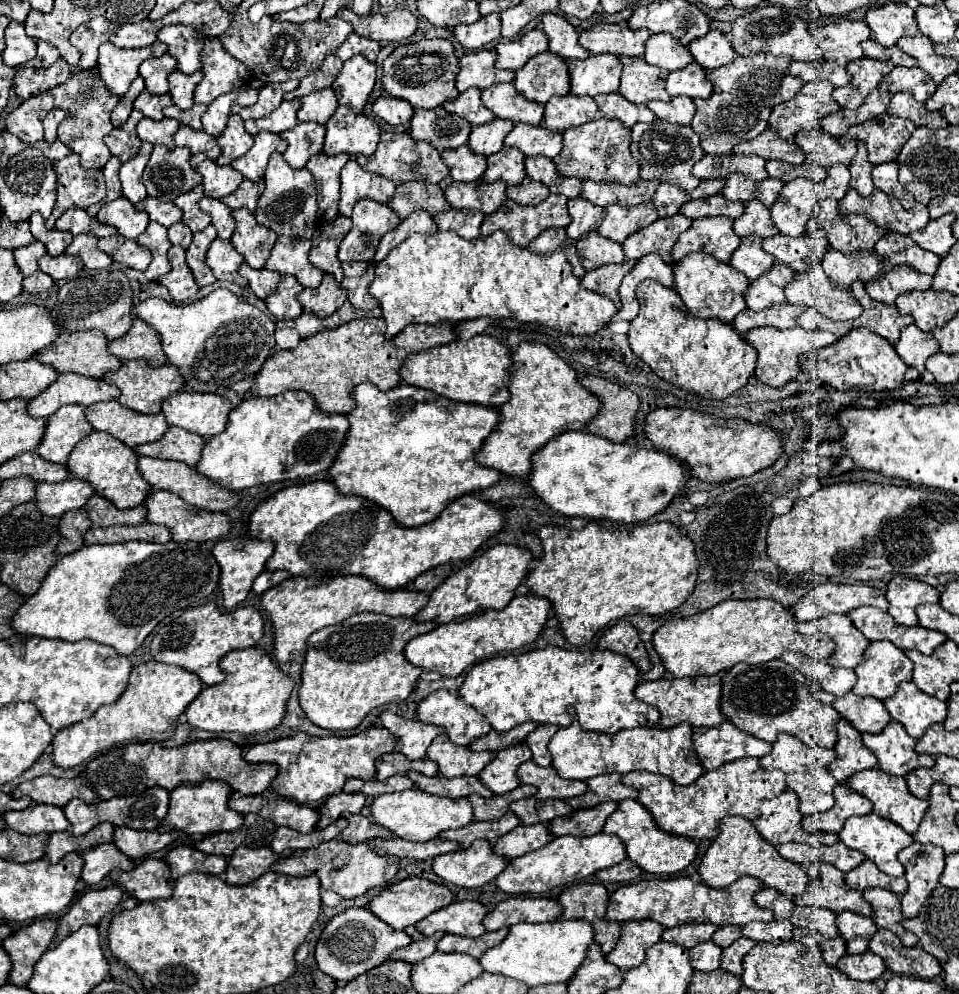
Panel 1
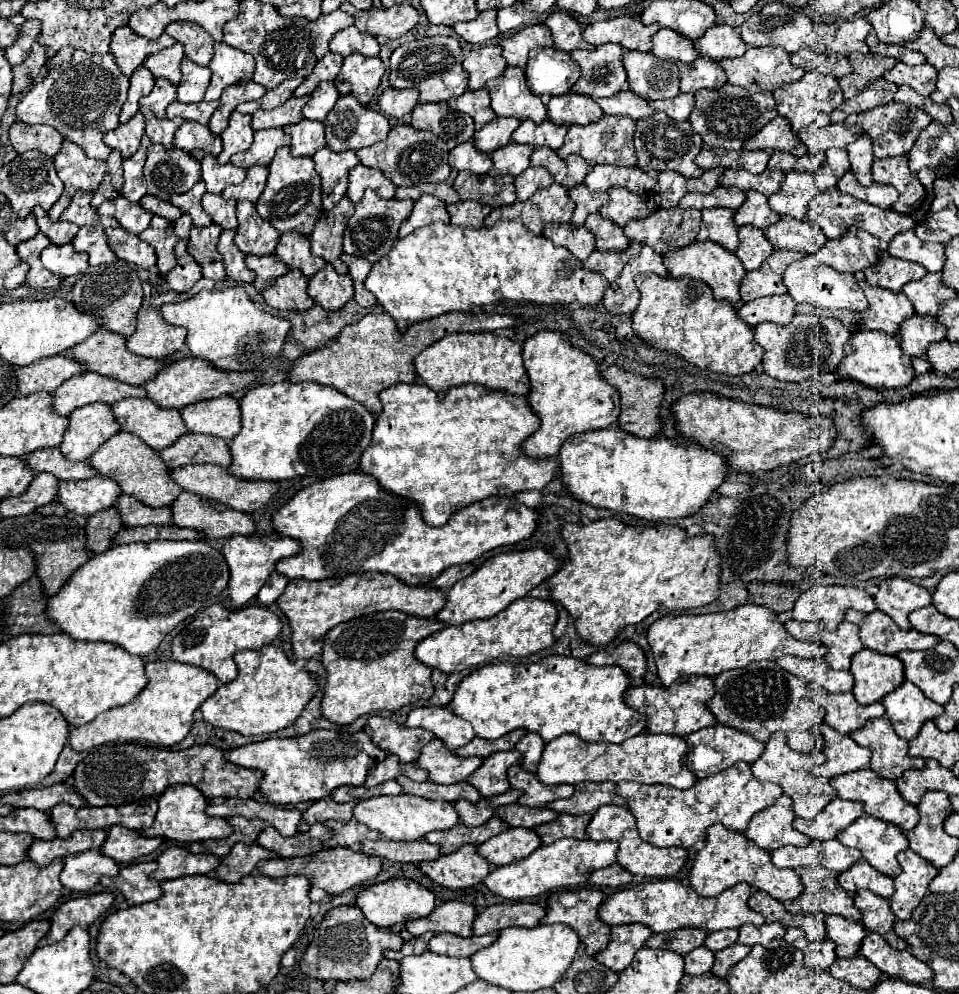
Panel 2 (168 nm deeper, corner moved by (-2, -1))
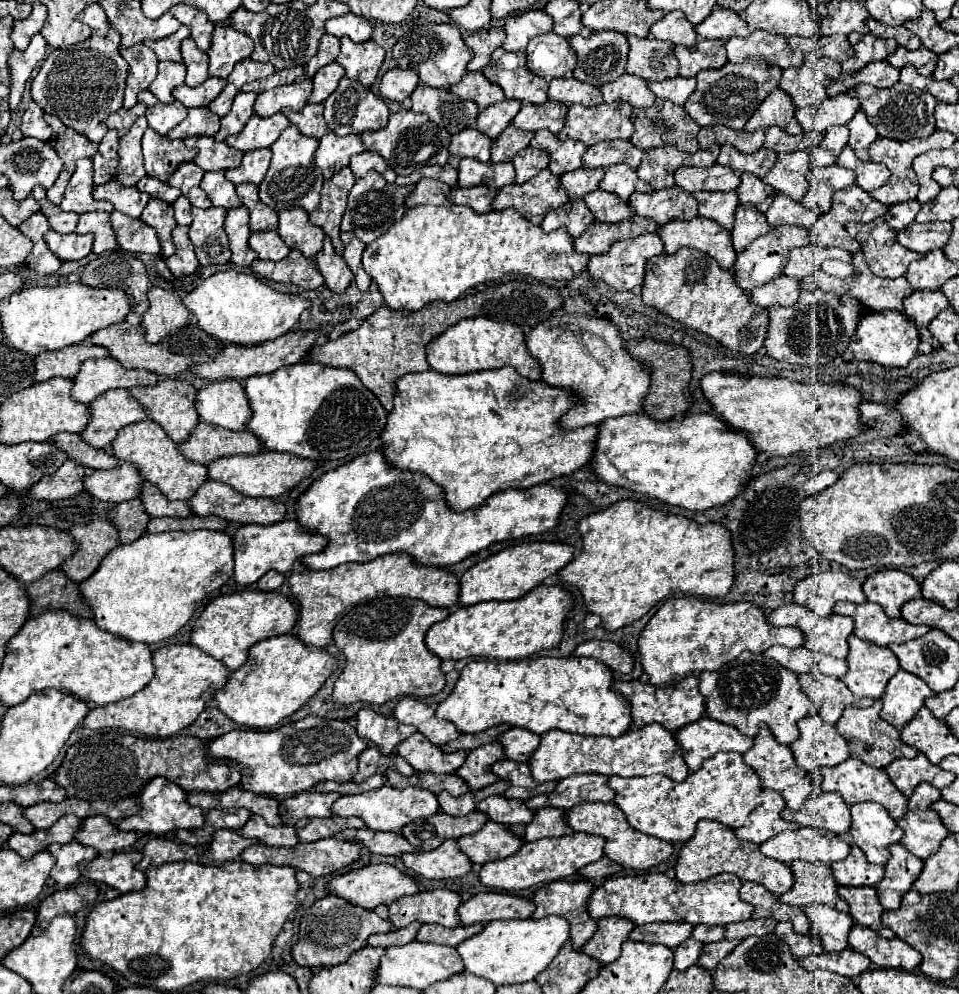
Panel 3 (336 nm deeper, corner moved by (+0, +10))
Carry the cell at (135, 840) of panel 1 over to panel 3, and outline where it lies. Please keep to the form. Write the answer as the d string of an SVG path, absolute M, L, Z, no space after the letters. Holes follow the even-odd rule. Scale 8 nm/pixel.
M96 815L84 819L84 827L76 835L78 843L94 847L98 853L122 851L136 843L134 831L120 831L108 817Z

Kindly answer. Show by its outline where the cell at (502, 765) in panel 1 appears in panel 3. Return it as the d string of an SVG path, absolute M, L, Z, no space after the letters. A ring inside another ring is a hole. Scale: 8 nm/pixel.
M492 741L488 745L468 751L464 765L456 773L468 783L472 791L476 791L498 781L498 777L492 773L492 765L500 759L504 759L504 749L498 741Z

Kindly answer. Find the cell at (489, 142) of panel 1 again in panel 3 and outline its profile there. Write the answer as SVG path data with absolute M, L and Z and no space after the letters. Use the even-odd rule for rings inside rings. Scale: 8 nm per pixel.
M504 99L498 105L486 107L484 111L480 111L480 115L476 119L478 131L488 135L490 139L496 139L512 123L512 119L520 111L520 107L522 107L520 101L510 101L510 99Z

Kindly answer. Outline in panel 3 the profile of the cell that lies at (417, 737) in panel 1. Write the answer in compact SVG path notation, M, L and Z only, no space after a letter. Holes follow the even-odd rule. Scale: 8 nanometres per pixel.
M368 707L360 709L356 715L356 731L362 739L372 741L380 747L382 753L390 755L396 751L398 743L416 733L418 729L414 725L404 725L394 717L384 717Z

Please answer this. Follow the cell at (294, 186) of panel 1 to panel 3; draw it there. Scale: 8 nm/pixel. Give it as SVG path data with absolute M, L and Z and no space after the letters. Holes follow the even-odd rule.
M292 125L286 127L280 137L274 141L272 149L272 161L268 167L266 177L260 183L260 199L266 203L270 209L284 211L292 207L300 207L306 213L312 213L316 205L320 203L320 191L322 191L322 173L314 163L314 151L318 147L318 139L314 137L302 137Z

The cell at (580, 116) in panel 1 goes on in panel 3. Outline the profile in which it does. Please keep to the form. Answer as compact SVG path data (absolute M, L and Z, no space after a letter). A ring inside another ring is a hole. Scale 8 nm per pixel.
M560 77L560 79L550 81L548 99L558 101L566 107L570 107L574 103L580 103L584 107L596 107L602 103L602 95L600 95L598 87L594 87L590 83L582 83L574 77L570 77L570 79Z

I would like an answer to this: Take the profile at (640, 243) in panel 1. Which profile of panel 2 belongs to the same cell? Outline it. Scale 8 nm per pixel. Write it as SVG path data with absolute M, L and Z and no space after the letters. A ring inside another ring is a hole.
M668 208L656 210L648 218L630 220L624 226L624 232L630 240L638 240L660 254L670 252L672 248L682 248L696 240L700 230L700 210L696 208Z

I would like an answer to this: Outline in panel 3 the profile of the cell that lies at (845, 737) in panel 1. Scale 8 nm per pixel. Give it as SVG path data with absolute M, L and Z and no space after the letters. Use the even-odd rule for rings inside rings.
M806 715L798 721L800 737L790 745L796 763L814 771L824 765L838 765L850 757L848 743L830 723L824 723L818 715Z

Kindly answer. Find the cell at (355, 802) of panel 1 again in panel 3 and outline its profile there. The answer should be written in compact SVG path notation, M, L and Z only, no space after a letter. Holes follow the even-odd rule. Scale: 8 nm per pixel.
M304 791L300 795L288 797L282 801L282 819L284 823L294 823L302 817L332 817L332 805L340 797L340 793L318 793Z

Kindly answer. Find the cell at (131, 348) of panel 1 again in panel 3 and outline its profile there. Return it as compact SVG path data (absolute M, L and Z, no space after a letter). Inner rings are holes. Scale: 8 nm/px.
M152 287L148 291L150 307L142 315L142 327L148 343L162 341L170 331L186 327L192 323L192 313L182 307L180 295L172 291L164 291L160 287Z

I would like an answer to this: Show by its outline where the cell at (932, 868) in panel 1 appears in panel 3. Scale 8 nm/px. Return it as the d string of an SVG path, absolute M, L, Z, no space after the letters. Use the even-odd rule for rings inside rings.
M900 843L890 845L890 861L884 867L884 879L878 883L878 897L884 909L898 909L902 895L914 885L924 861L910 855Z

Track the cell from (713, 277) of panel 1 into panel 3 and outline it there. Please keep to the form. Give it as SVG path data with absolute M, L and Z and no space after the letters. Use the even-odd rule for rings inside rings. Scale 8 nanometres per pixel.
M694 217L684 223L672 221L672 223L666 223L658 231L658 235L664 241L664 249L668 255L676 253L682 247L692 247L714 257L724 271L732 271L734 267L736 251L732 247L730 233L710 219Z

